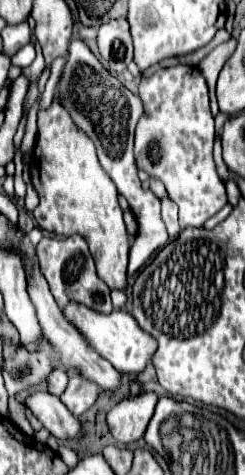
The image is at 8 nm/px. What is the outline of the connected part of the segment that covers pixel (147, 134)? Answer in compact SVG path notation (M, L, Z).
M165 68L141 80L139 98L143 100L145 112L135 130L137 166L165 184L169 198L179 206L181 228L199 228L227 204L225 184L213 162L215 132L207 84L197 68Z

